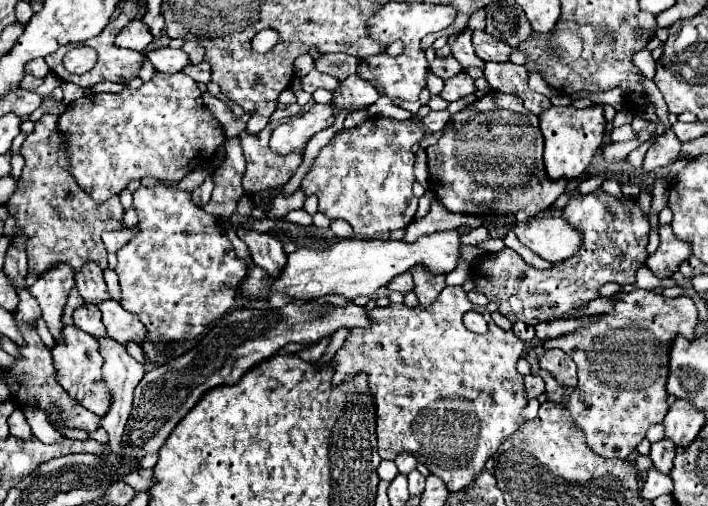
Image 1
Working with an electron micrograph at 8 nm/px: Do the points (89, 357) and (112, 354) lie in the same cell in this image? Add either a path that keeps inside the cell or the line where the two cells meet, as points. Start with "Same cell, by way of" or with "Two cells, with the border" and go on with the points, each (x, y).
Two cells, with the border (97, 338), (99, 352), (103, 359), (101, 368), (102, 381), (105, 382), (105, 386), (109, 389), (111, 397), (109, 411), (105, 417), (101, 418)

